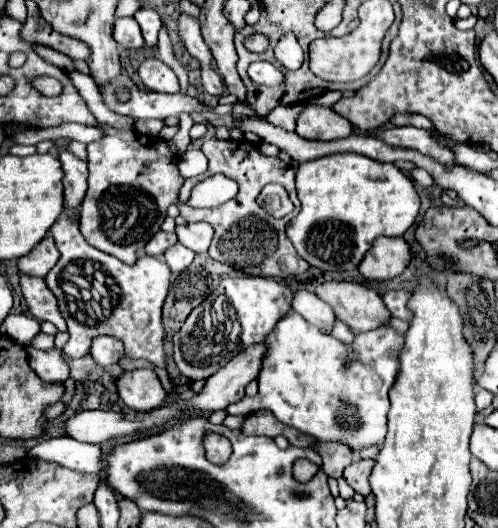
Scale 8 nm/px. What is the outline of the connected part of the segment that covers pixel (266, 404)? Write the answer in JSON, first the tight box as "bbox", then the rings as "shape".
{"bbox":[227,312,405,452],"shape":[[[289,312],[283,320],[277,322],[277,328],[265,338],[269,350],[261,374],[257,378],[259,392],[253,398],[243,398],[227,408],[229,414],[249,416],[257,410],[269,410],[273,416],[303,432],[313,436],[319,442],[341,442],[353,452],[363,448],[383,446],[387,434],[387,394],[393,388],[399,374],[399,352],[405,342],[405,334],[395,332],[391,326],[379,326],[371,332],[355,334],[351,344],[343,344],[327,332],[321,332],[317,326],[309,324],[297,312]]]}

